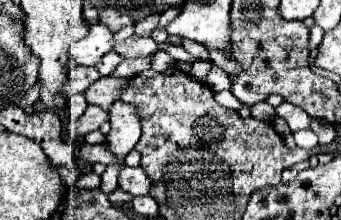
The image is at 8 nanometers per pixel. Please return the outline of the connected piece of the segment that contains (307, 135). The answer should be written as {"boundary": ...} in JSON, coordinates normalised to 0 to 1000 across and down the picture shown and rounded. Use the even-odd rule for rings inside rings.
{"boundary":[[[909,582],[862,600],[862,636],[868,636],[868,655],[880,673],[897,673],[897,682],[909,682],[909,673],[921,673],[933,655],[933,618],[921,618],[921,600]]]}

